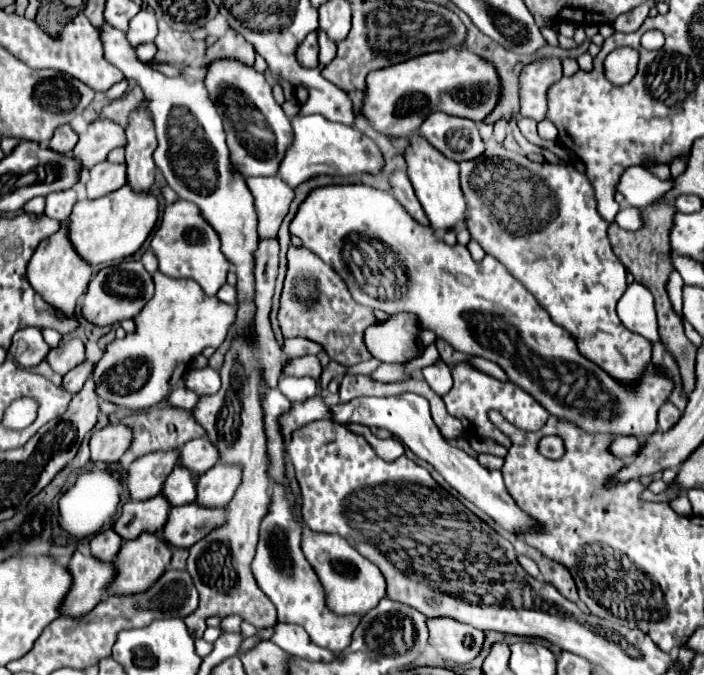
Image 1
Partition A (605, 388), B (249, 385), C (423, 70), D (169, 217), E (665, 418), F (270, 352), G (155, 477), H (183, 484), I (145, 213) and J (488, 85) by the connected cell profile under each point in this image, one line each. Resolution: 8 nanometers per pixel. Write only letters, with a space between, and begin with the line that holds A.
A
B F
C J
D
E
G
H
I

